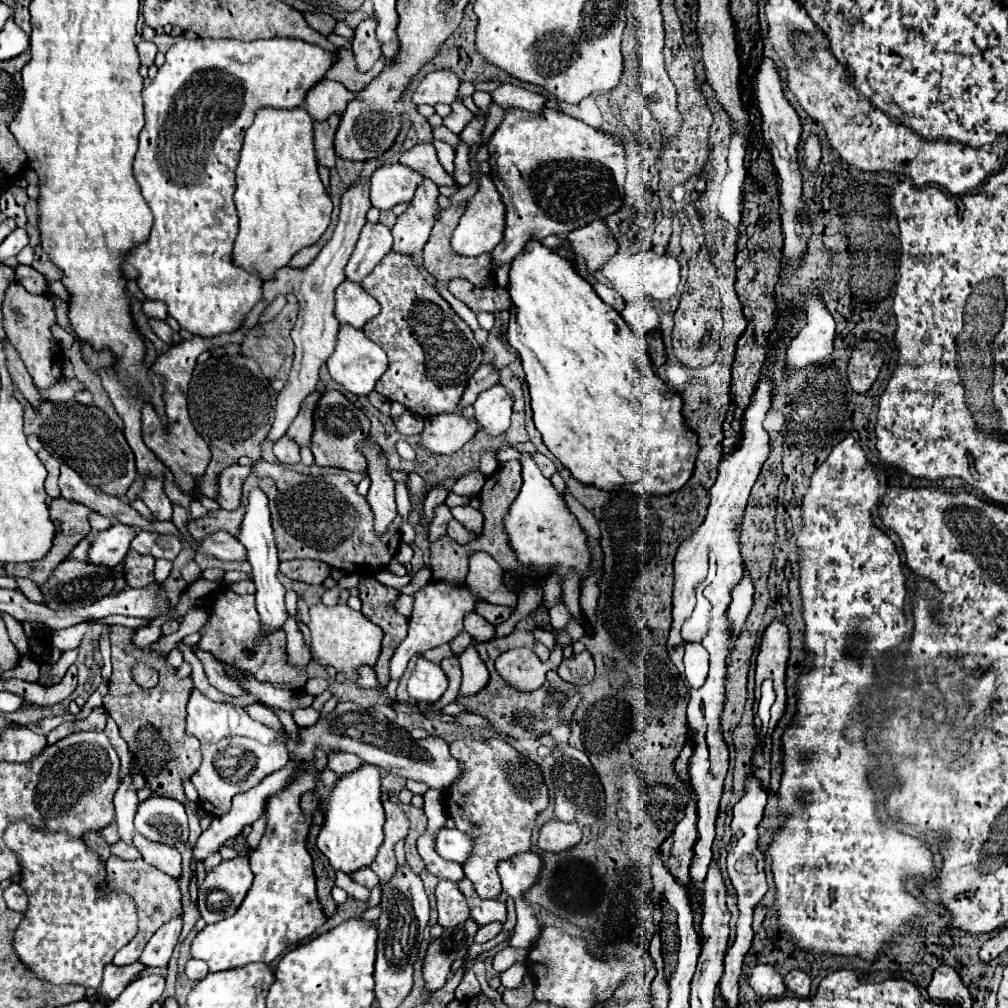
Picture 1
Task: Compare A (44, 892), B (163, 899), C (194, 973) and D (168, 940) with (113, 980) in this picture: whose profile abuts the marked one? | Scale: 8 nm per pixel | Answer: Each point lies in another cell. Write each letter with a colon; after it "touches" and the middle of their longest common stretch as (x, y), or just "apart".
A: touches (102, 974)
B: touches (124, 965)
C: apart
D: touches (143, 963)

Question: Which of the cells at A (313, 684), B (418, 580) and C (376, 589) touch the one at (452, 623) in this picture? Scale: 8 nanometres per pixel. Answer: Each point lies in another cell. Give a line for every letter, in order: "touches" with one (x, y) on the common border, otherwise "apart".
A: apart
B: touches (421, 587)
C: touches (395, 649)

